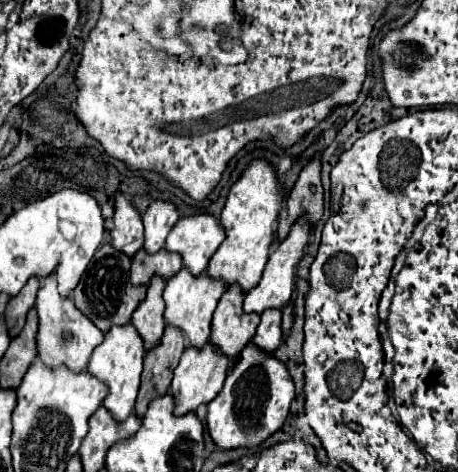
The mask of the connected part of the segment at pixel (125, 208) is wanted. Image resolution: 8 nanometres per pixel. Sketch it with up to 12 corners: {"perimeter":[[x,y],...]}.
{"perimeter":[[115,193],[113,247],[133,257],[143,247],[135,205]]}

